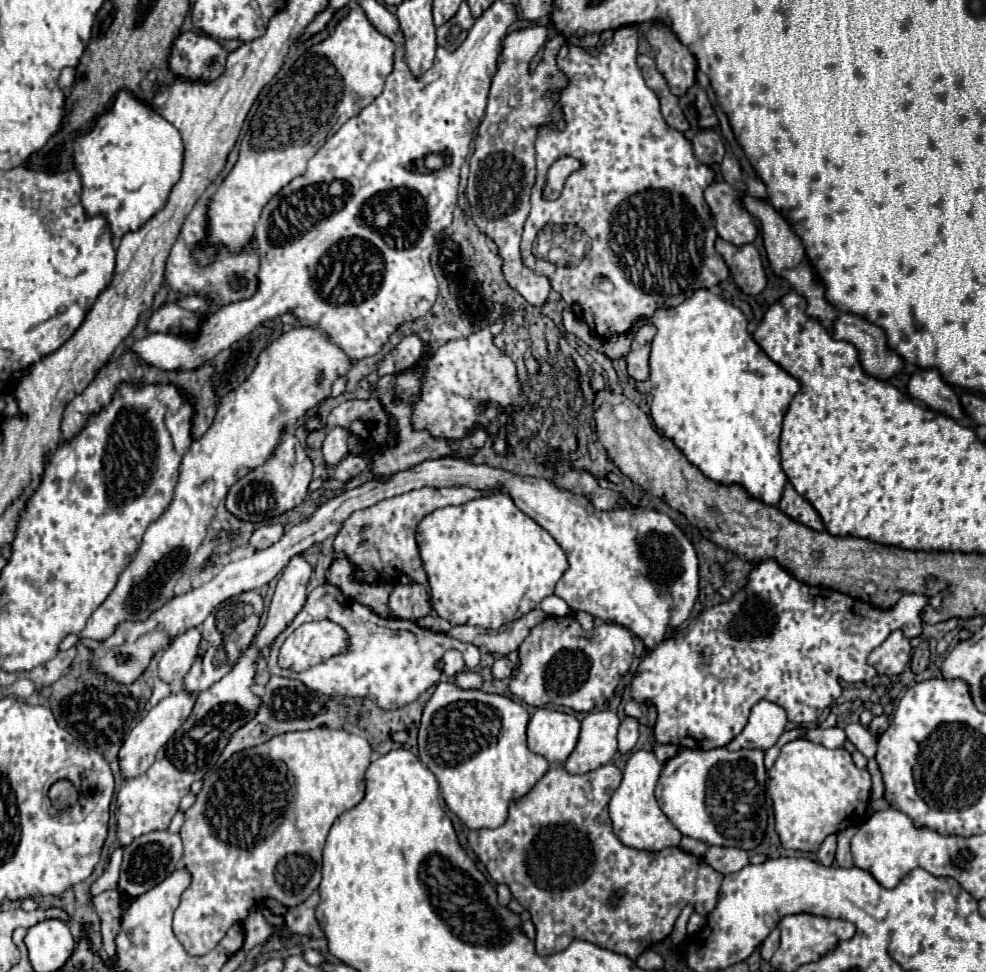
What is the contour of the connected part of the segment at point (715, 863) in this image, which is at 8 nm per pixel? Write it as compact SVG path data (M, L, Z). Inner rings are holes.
M711 846L707 850L707 854L703 856L703 860L717 870L719 874L731 874L741 870L743 866L749 864L749 854L745 850L735 850L735 848L719 848L719 846Z

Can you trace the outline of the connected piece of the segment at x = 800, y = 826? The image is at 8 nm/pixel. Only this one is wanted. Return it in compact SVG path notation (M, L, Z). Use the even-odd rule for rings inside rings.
M793 740L781 748L779 758L769 770L769 792L775 810L775 828L783 848L817 852L827 836L837 834L849 826L861 824L871 796L871 776L865 768L857 770L857 766L851 760L851 754L843 748L829 750L821 744L813 744L807 740Z

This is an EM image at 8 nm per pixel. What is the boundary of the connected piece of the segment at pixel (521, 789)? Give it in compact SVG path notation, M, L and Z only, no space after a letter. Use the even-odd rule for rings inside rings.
M439 682L435 694L427 702L419 728L419 758L437 776L441 794L451 812L455 812L467 828L499 828L509 818L509 806L529 794L533 786L547 774L549 762L533 754L527 746L529 712L523 704L481 690L461 690L453 682Z

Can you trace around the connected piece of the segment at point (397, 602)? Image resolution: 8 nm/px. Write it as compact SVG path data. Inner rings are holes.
M397 584L397 586L395 586L395 590L391 592L389 608L393 610L393 614L395 614L395 616L399 616L399 618L403 618L403 620L417 620L417 618L419 618L419 614L427 614L427 608L425 608L425 612L423 612L423 610L419 612L417 598L429 598L429 594L427 594L427 588L425 588L425 586L421 586L421 584Z

